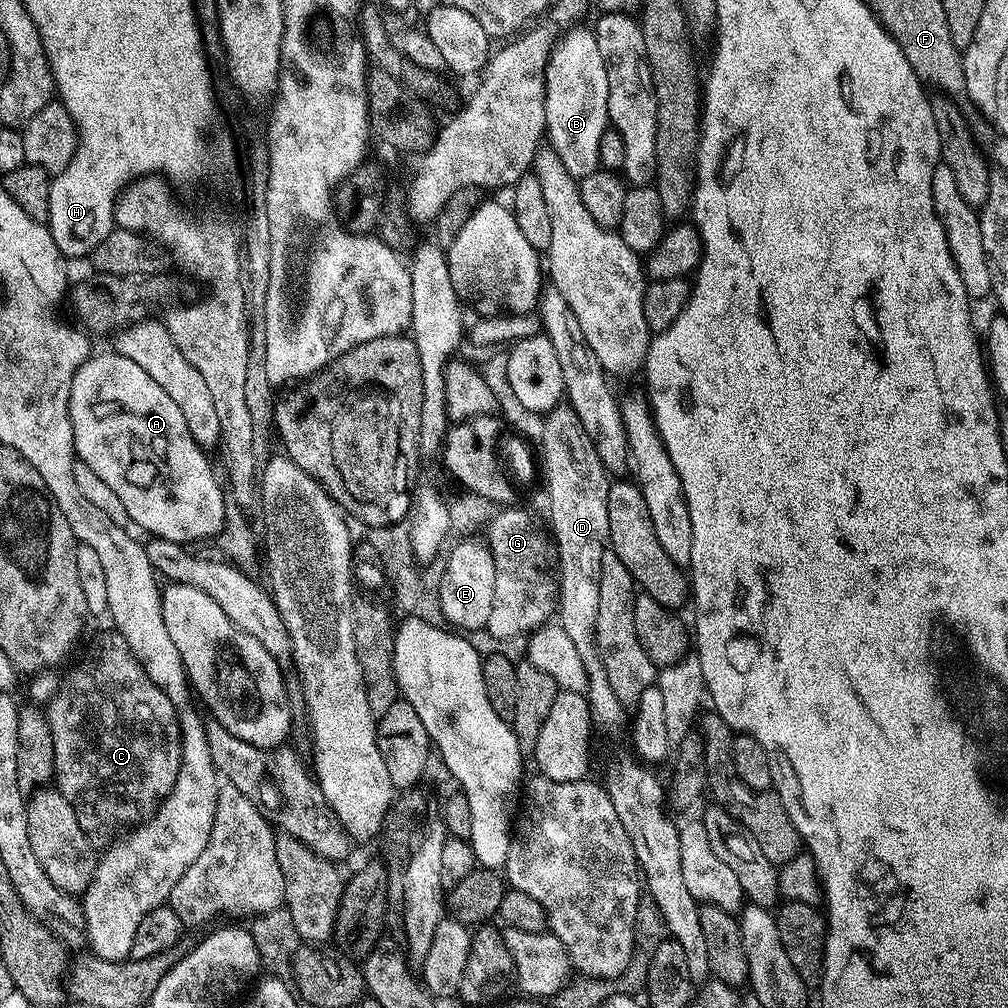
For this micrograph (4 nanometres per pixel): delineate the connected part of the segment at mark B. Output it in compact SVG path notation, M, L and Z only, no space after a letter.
M572 26L559 37L548 53L548 64L544 68L544 130L547 143L558 154L562 166L577 178L600 168L598 146L608 123L608 83L606 82L606 62L602 50L598 50L596 33L591 27Z

